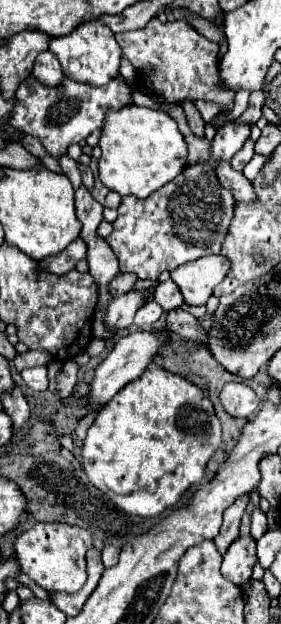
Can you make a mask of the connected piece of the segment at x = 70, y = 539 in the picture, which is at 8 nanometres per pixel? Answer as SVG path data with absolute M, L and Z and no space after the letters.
M38 522L30 530L22 532L16 540L16 558L22 566L22 572L28 578L44 588L46 592L68 592L74 594L86 584L86 552L92 548L92 534L78 526L66 524L48 524Z

